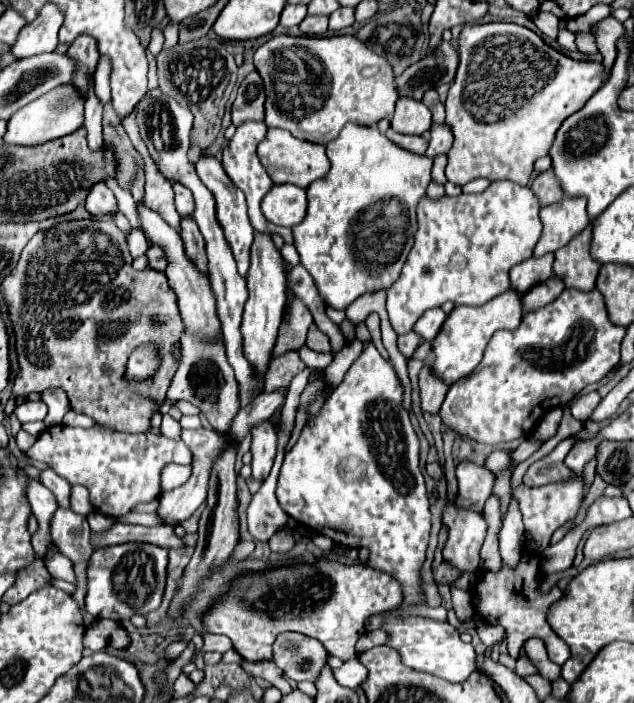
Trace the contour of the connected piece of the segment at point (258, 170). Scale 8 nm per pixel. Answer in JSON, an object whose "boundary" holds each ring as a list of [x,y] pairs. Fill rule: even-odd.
{"boundary":[[[244,122],[244,124],[236,130],[234,138],[228,142],[228,146],[226,146],[224,154],[222,154],[222,166],[224,166],[226,174],[232,178],[232,182],[246,194],[248,216],[250,216],[252,228],[258,230],[258,232],[270,232],[270,234],[278,232],[278,234],[284,236],[284,242],[286,242],[286,244],[294,244],[292,230],[290,230],[290,228],[278,228],[276,224],[270,224],[270,222],[264,218],[262,210],[260,210],[260,202],[262,202],[264,194],[272,188],[272,180],[270,180],[268,172],[264,170],[264,166],[260,164],[258,154],[256,154],[256,146],[260,144],[260,140],[264,140],[266,130],[268,130],[268,126],[266,126],[264,122]]]}

